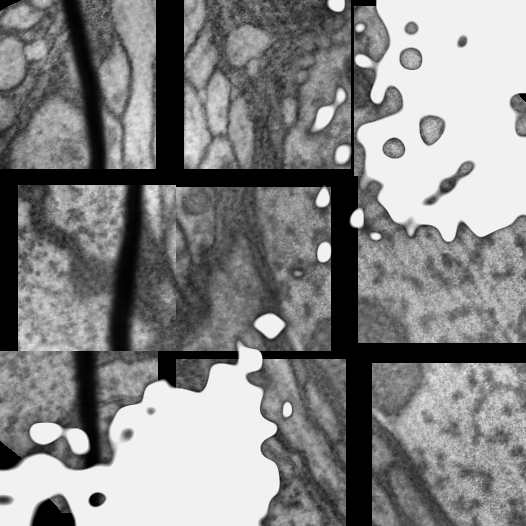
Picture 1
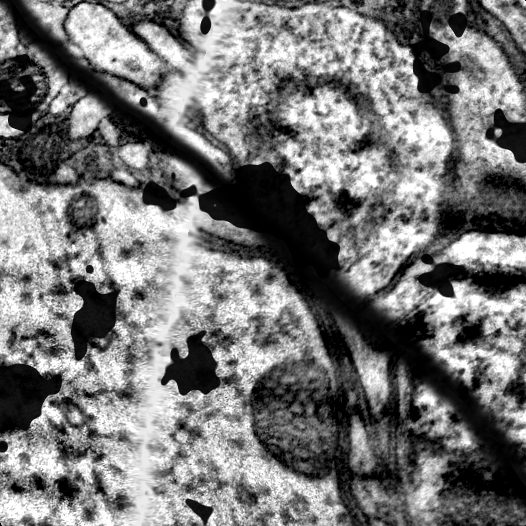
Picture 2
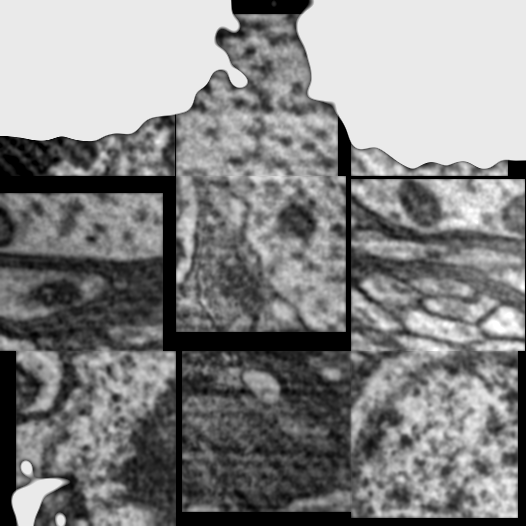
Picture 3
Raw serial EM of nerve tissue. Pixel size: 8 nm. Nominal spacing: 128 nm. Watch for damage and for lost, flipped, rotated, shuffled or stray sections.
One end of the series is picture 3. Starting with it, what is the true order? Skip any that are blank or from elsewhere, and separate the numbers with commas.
3, 1, 2

